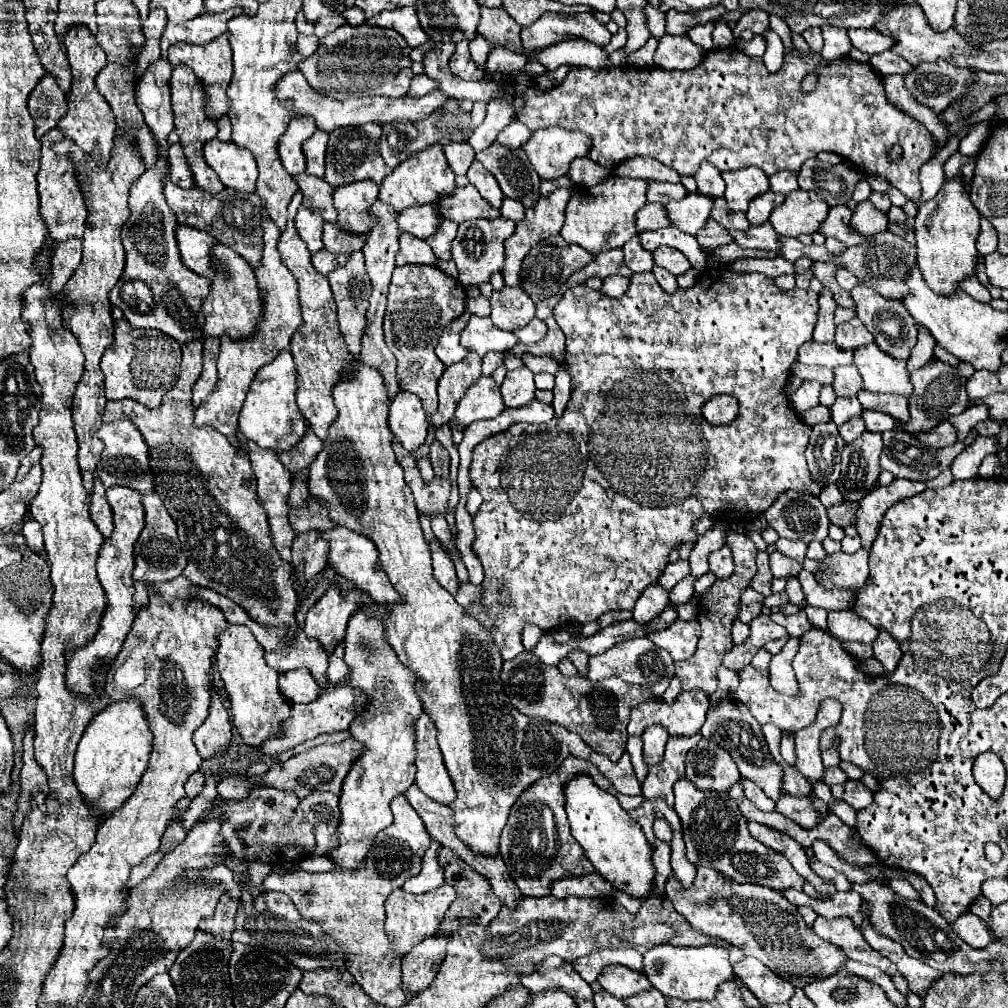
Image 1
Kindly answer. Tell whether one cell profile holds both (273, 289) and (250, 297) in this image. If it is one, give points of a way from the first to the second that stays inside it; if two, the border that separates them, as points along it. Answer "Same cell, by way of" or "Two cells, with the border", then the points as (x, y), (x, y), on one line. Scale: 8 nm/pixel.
Two cells, with the border (251, 337), (257, 332), (259, 321), (263, 318), (265, 310), (263, 291), (258, 288), (254, 269)

